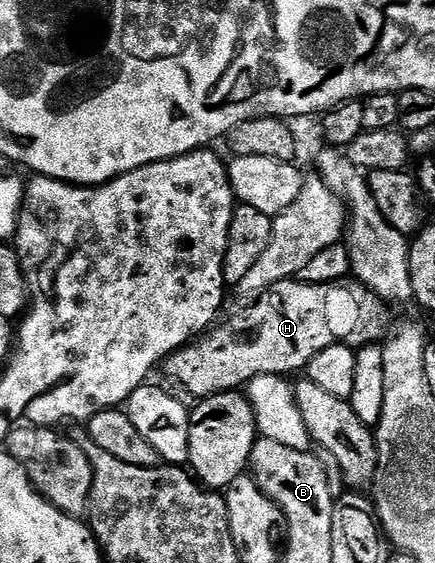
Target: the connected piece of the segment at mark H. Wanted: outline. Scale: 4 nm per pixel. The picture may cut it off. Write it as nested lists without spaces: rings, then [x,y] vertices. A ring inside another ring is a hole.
[[[296,278],[284,279],[271,289],[267,289],[252,300],[242,311],[237,311],[229,320],[218,322],[208,333],[196,341],[174,351],[163,364],[166,371],[179,386],[194,395],[194,400],[210,399],[224,391],[244,388],[252,379],[260,375],[280,375],[293,377],[296,371],[304,372],[309,362],[323,349],[341,343],[345,347],[360,349],[380,340],[381,326],[385,315],[381,312],[382,300],[378,299],[368,287],[356,281],[340,283],[303,283]]]

